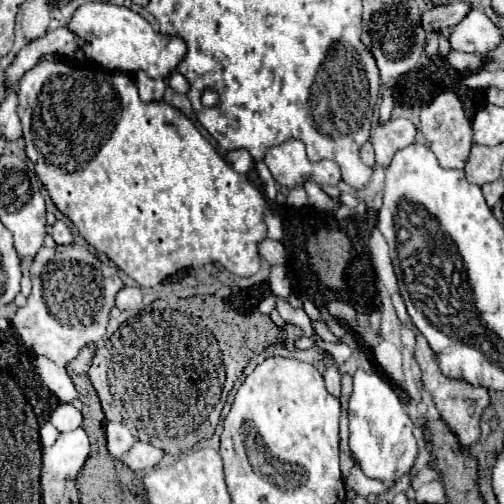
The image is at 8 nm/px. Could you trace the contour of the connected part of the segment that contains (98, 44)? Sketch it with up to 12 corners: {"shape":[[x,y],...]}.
{"shape":[[80,5],[76,55],[166,79],[186,53],[138,13]]}

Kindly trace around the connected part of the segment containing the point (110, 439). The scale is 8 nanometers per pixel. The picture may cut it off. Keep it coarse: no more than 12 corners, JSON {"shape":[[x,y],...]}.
{"shape":[[106,423],[106,447],[122,459],[136,437],[122,423]]}

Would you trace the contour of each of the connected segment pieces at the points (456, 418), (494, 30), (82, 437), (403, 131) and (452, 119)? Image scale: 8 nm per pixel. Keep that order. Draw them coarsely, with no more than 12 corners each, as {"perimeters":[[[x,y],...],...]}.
{"perimeters":[[[416,337],[422,383],[442,421],[470,449],[490,403],[488,389],[442,375]],[[470,11],[448,35],[450,47],[484,53],[502,31],[480,11]],[[82,427],[40,436],[41,478],[74,479],[90,453]],[[408,119],[374,125],[370,143],[376,163],[388,167],[394,153],[414,143]],[[452,91],[422,109],[440,167],[464,169],[472,131]]]}

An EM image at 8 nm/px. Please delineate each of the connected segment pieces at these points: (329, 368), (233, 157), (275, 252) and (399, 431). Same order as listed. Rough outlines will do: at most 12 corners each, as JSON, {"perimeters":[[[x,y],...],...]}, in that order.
{"perimeters":[[[326,365],[324,381],[330,395],[340,397],[340,373]],[[244,149],[228,151],[224,159],[238,173],[248,173],[254,161]],[[270,237],[258,243],[260,255],[272,263],[284,263],[286,251]],[[362,369],[348,403],[366,477],[398,481],[418,455],[392,385]]]}

